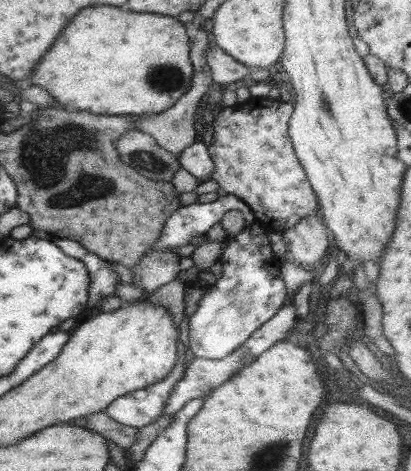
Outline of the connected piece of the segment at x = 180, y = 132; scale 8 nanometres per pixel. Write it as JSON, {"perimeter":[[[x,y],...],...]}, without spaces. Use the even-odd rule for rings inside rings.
{"perimeter":[[[203,26],[195,29],[189,28],[189,30],[193,32],[191,34],[191,44],[189,44],[189,56],[191,56],[191,64],[193,64],[193,84],[191,84],[189,92],[185,92],[171,108],[156,115],[139,117],[134,122],[135,129],[150,134],[159,146],[162,146],[172,155],[175,155],[178,160],[179,154],[198,140],[195,135],[193,116],[195,116],[195,110],[197,110],[203,94],[207,94],[207,88],[209,88],[209,84],[212,82],[212,74],[205,58],[206,50],[210,46],[207,39],[207,30],[203,29]]]}

